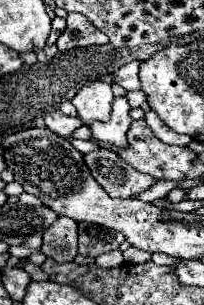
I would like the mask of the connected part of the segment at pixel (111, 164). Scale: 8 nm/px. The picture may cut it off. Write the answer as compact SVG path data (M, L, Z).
M97 149L93 153L87 153L83 159L93 179L111 197L127 199L127 197L133 197L135 193L147 191L155 183L155 177L139 173L137 169L127 165L123 159L119 159L117 153L107 149Z

